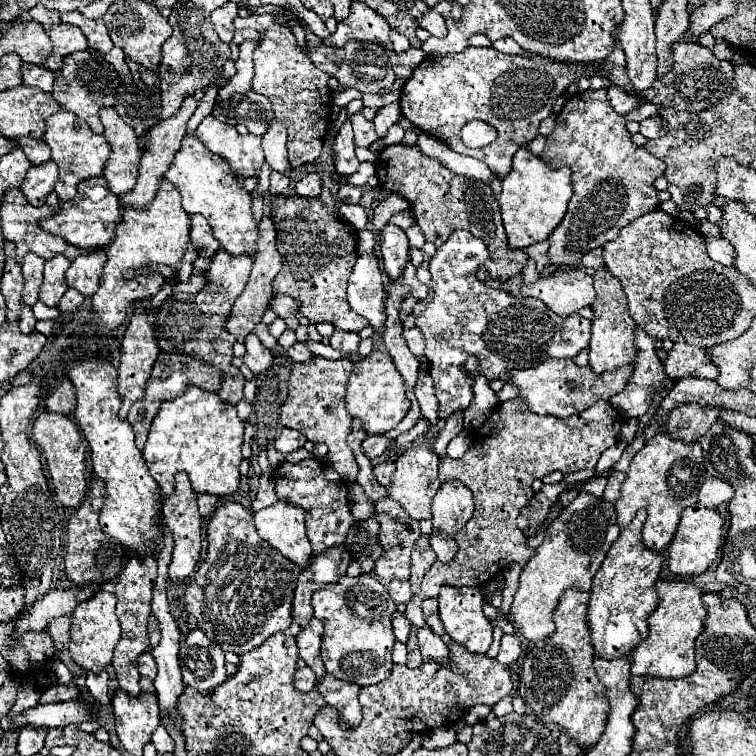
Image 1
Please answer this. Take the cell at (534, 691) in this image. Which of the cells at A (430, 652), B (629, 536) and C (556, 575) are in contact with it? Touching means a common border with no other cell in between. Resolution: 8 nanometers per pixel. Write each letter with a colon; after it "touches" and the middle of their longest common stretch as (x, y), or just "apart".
A: apart
B: touches (588, 623)
C: touches (554, 612)

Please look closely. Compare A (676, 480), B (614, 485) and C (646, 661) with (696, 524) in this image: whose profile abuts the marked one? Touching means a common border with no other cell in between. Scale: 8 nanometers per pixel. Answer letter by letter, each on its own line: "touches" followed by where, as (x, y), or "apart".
A: touches (678, 524)
B: apart
C: touches (682, 578)

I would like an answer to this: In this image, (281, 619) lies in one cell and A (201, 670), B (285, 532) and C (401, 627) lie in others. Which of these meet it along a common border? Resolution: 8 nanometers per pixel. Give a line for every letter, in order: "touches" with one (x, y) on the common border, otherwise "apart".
A: touches (210, 639)
B: touches (273, 546)
C: apart

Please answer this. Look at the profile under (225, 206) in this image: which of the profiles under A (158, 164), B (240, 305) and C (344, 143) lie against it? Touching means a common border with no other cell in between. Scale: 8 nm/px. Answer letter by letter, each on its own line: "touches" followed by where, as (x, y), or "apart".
A: touches (174, 155)
B: touches (257, 240)
C: apart

